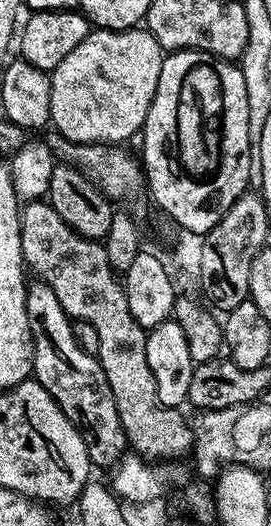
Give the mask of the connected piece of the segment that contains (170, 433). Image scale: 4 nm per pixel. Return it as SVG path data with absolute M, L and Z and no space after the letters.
M46 200L29 201L22 206L19 219L21 227L21 243L23 244L23 260L26 268L35 272L38 280L48 284L57 295L57 303L67 316L85 321L97 331L99 336L98 358L105 371L105 379L109 379L109 387L113 391L113 399L117 403L117 415L121 415L121 427L127 436L127 444L144 459L175 459L178 453L192 448L193 425L179 414L178 408L161 403L157 399L157 379L153 379L153 371L149 371L149 359L145 359L145 343L148 330L133 319L133 311L129 311L129 299L125 299L122 280L109 263L109 255L98 240L83 237Z

